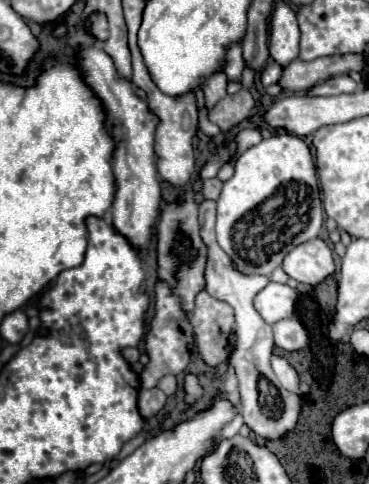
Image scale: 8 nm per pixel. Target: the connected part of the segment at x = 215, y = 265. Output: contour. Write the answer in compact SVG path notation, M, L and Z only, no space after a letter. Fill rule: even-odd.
M202 201L200 203L200 235L204 243L208 245L208 265L206 265L206 291L218 299L228 303L234 309L236 315L236 333L238 341L230 355L230 365L234 365L238 381L240 381L240 397L242 397L242 417L244 423L262 439L282 439L290 429L296 427L298 415L300 415L300 397L286 391L272 367L270 367L270 355L274 347L272 337L272 325L268 325L260 313L256 313L254 297L268 285L268 277L264 275L246 275L232 265L232 259L220 249L214 235L214 221L216 221L216 201Z

